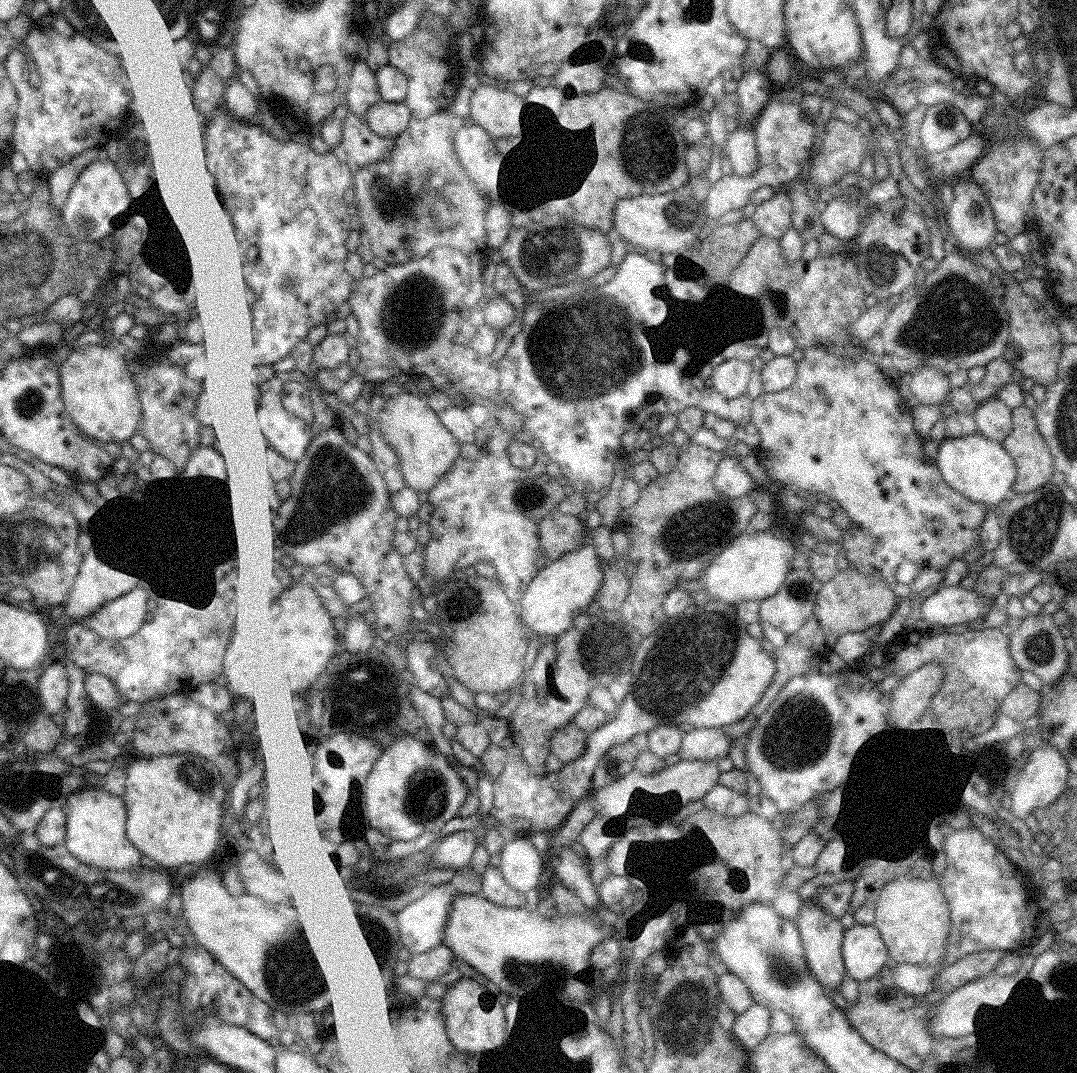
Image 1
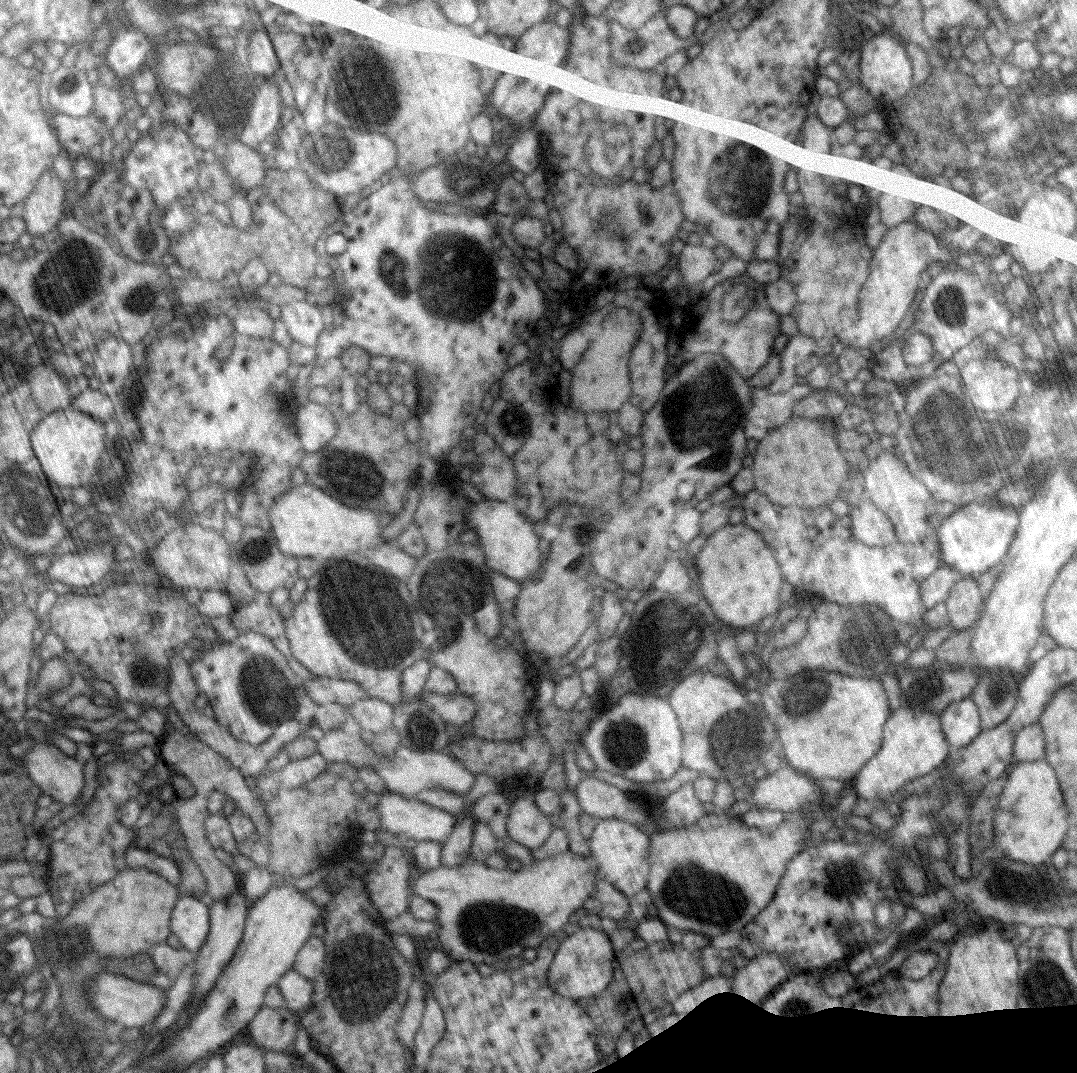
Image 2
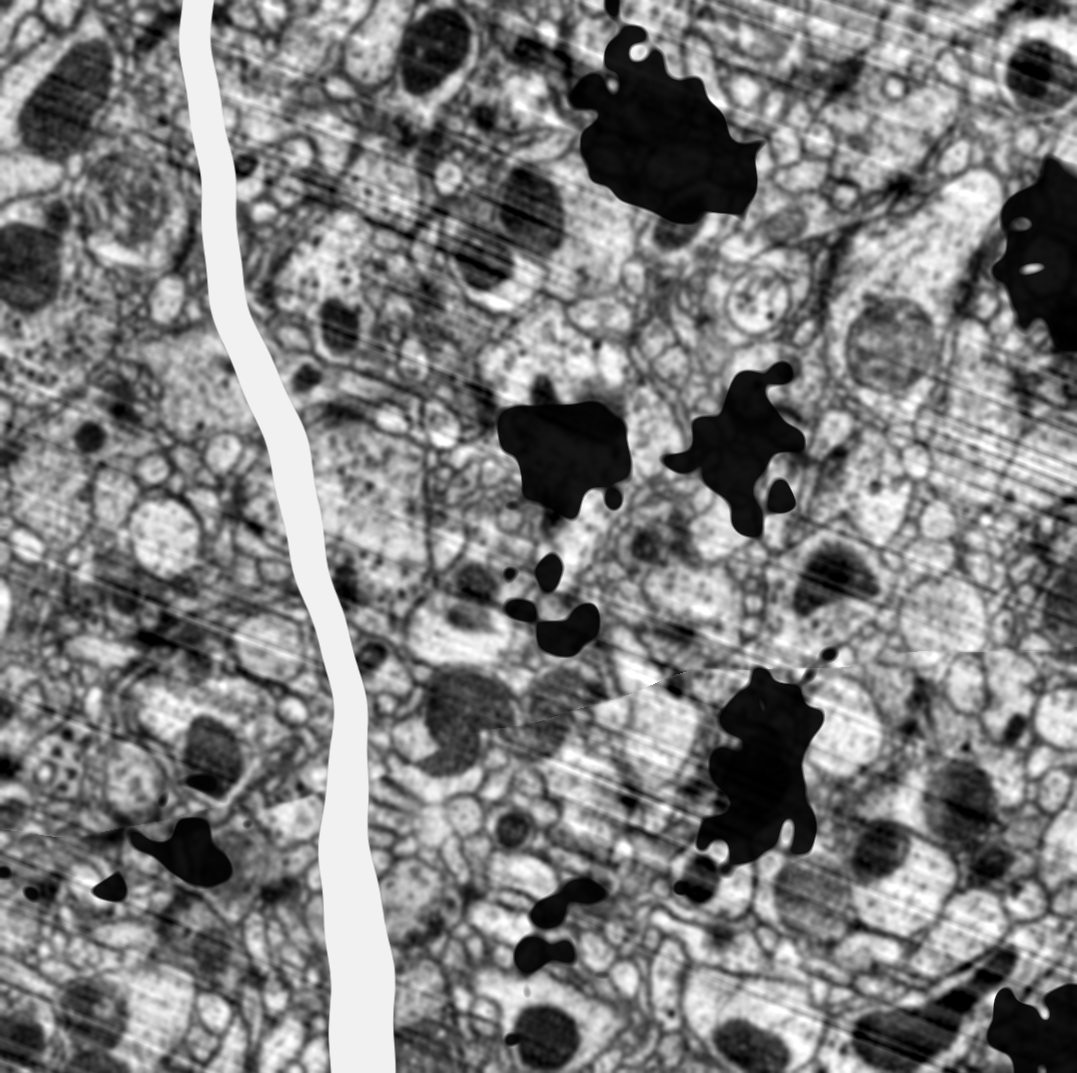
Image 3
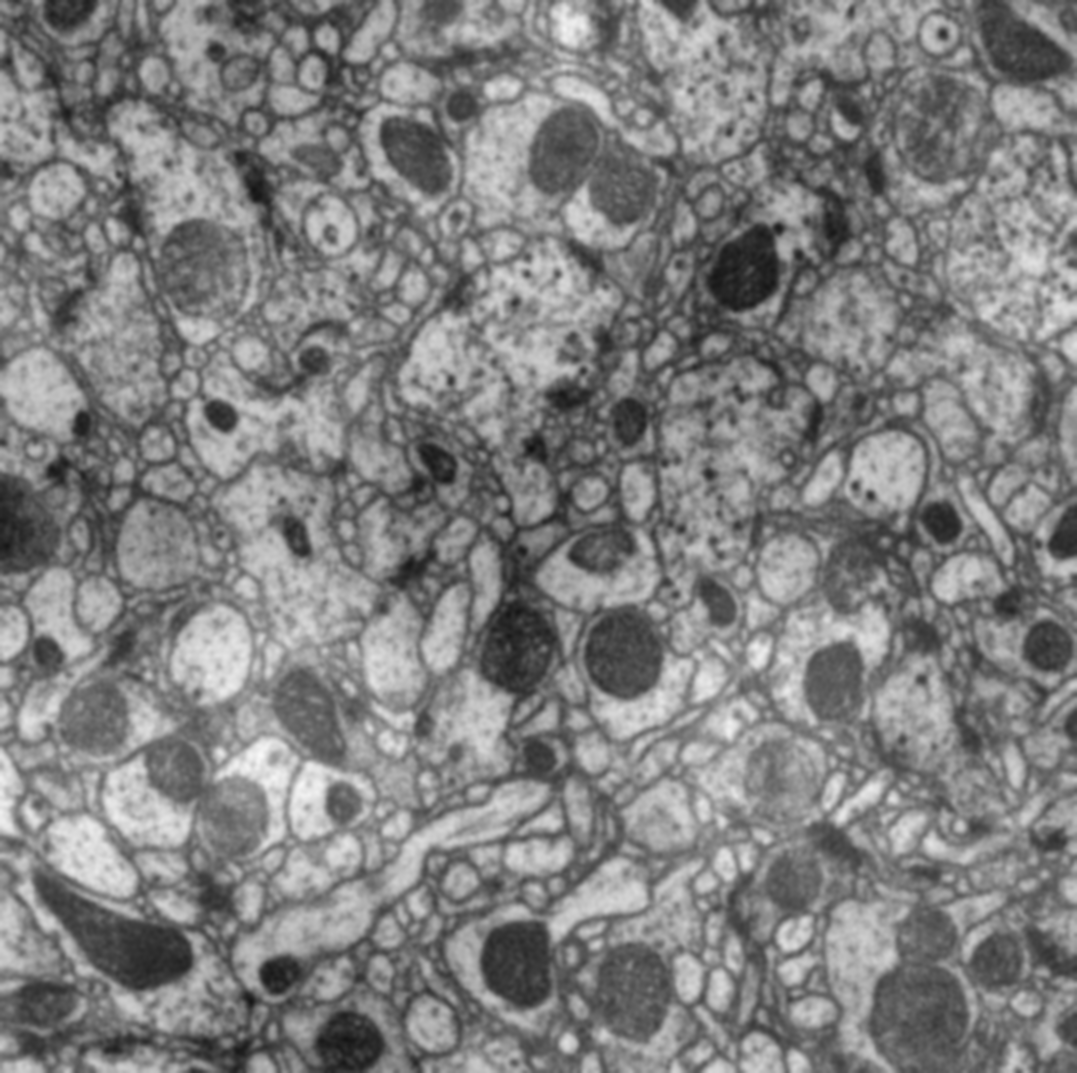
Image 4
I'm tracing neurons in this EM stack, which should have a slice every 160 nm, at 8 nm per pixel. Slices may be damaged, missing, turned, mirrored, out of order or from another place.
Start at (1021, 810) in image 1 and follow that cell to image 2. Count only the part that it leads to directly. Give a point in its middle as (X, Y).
(62, 779)

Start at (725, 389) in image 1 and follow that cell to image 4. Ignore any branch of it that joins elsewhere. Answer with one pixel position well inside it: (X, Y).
(657, 356)

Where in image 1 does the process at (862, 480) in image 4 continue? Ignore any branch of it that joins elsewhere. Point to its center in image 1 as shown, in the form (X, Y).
(975, 466)

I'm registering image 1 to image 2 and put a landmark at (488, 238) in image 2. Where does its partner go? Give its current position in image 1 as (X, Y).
(537, 313)

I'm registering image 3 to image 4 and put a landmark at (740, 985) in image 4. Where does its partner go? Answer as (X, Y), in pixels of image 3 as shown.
(267, 1067)

